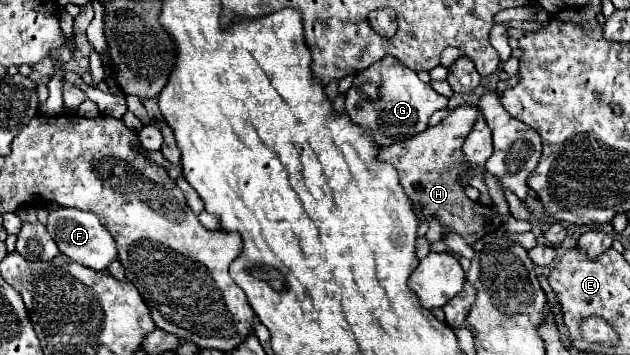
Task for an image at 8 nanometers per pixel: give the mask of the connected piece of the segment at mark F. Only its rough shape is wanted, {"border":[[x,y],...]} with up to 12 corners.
{"border":[[50,211],[46,229],[60,253],[104,271],[116,245],[96,215]]}

